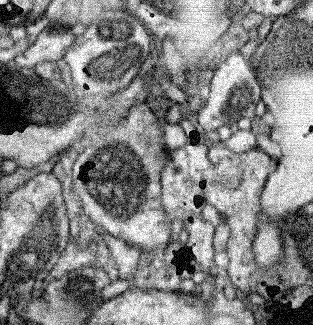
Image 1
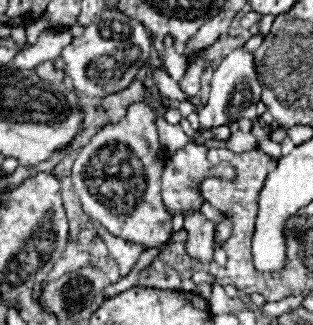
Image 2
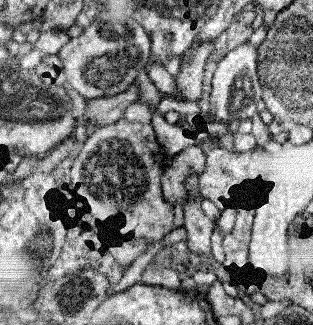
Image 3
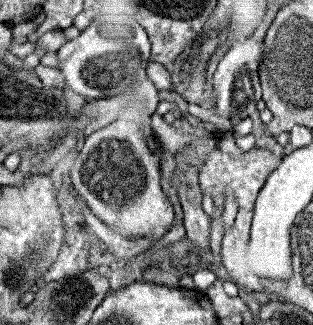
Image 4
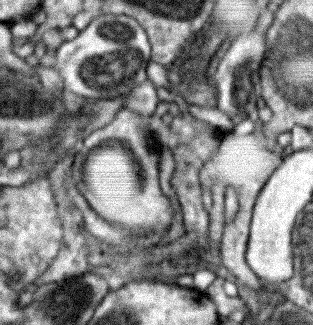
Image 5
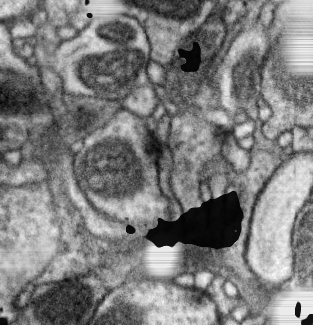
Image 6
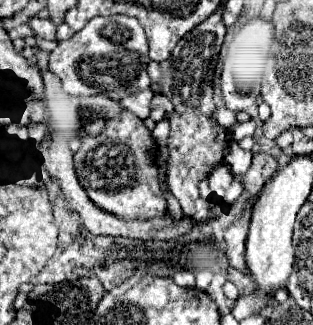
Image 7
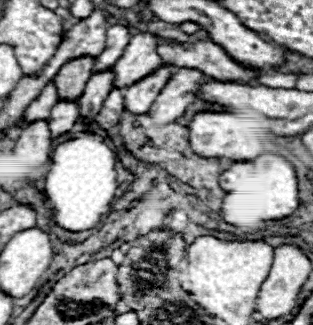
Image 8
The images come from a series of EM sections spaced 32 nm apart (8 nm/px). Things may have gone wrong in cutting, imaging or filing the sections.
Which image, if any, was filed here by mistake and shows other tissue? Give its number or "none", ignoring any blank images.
8

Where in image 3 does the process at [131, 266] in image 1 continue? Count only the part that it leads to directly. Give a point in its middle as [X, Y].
[125, 251]

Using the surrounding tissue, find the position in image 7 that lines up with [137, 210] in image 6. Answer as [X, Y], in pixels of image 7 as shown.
[137, 210]

